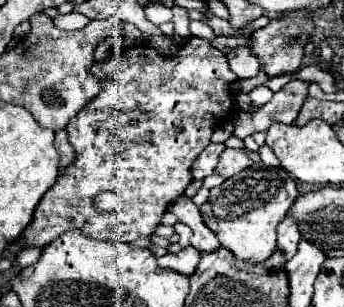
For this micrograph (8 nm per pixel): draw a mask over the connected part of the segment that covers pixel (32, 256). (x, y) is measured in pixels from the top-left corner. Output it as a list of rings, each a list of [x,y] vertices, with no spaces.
[[[22,249],[22,251],[18,253],[18,257],[16,257],[16,263],[24,269],[24,267],[32,265],[32,263],[40,257],[40,251],[42,251],[42,249]]]

